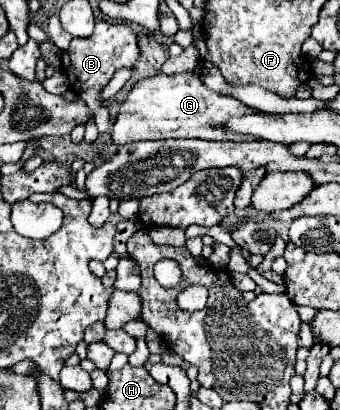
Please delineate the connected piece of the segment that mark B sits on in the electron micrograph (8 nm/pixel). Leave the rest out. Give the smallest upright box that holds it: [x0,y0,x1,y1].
[61,19,139,133]

